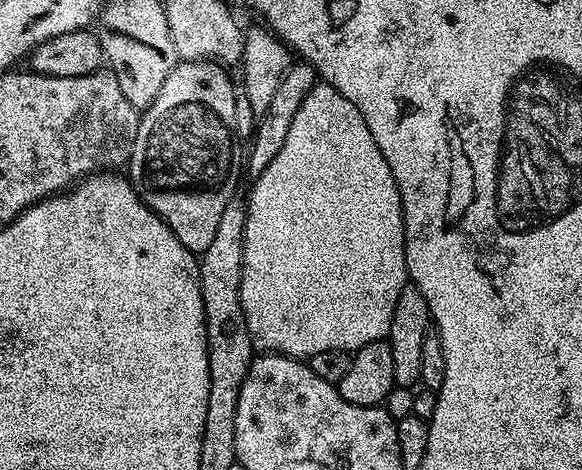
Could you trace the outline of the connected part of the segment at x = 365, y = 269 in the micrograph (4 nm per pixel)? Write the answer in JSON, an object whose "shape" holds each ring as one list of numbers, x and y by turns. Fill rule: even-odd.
{"shape":[[324,84,313,86,311,92,307,92,307,100,299,104,295,120,291,120,291,128,287,132,287,140,283,140,283,148,279,148,279,156,275,156,275,160,267,164,267,168,252,185,253,191,247,194,241,303,243,312,247,316,247,328,251,332,254,347,261,352,285,354,289,358,307,360,315,356,315,352,332,350,356,352,367,344,388,339,395,304,407,285,405,217,395,176,391,176,391,168,387,168,387,160,383,160,383,152,379,152,379,144,375,144,375,139,371,137,371,128,367,128,367,120,363,120,359,108,355,108,355,104,351,104,351,100,347,100,347,96,339,93,334,86]]}

